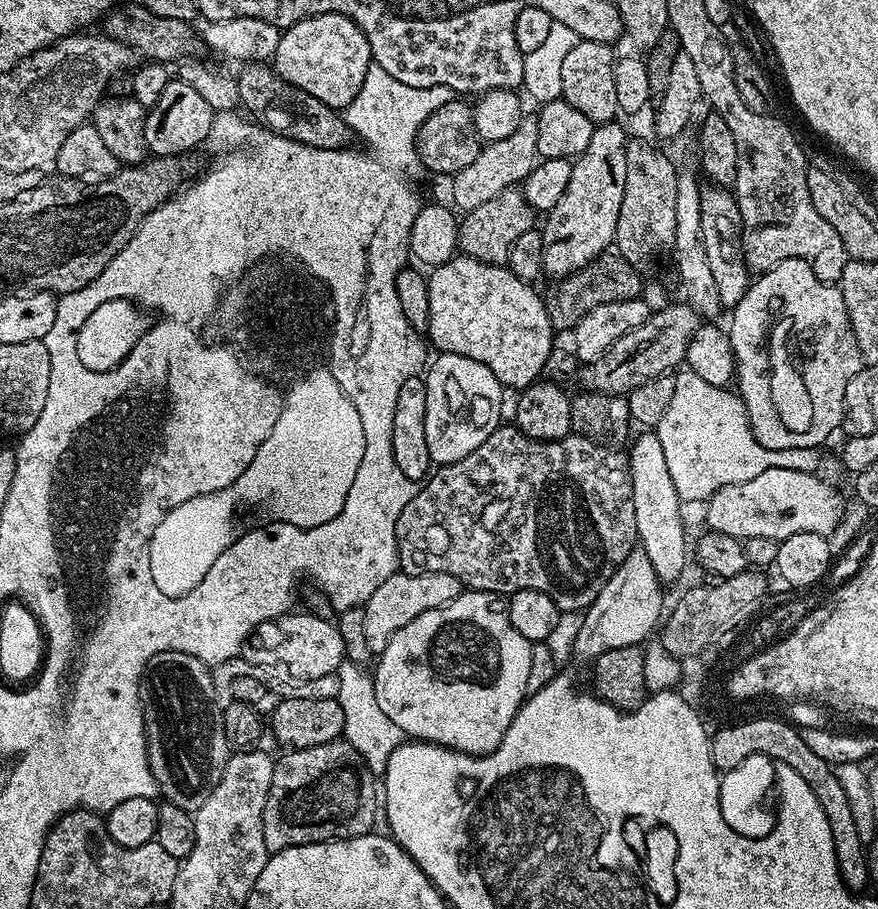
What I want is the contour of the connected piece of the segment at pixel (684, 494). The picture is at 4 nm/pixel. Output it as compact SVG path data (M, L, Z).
M680 370L675 373L674 394L670 398L670 407L656 425L654 431L661 440L663 453L666 458L667 469L670 470L671 481L680 495L681 501L707 501L722 486L750 482L758 478L758 474L766 474L766 470L802 470L816 472L820 464L820 452L815 448L791 448L790 450L770 450L764 448L754 438L752 427L746 414L746 406L735 391L725 387L718 388L710 385L703 378L698 378L689 370Z

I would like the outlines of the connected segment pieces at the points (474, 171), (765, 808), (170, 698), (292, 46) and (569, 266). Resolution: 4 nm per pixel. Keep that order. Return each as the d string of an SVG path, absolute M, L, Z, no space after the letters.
M521 119L518 130L514 130L514 134L510 134L510 138L485 143L481 147L478 158L474 158L474 162L470 162L470 166L466 166L466 170L451 177L453 200L451 203L464 214L474 210L478 206L490 202L490 198L498 198L498 194L502 194L502 190L517 187L532 173L534 166L540 161L538 126L535 119Z
M755 752L720 777L720 809L724 820L744 838L766 838L781 814L777 779L772 776L775 765L776 761L766 754Z
M185 652L158 654L148 660L148 667L144 669L140 698L147 712L144 730L148 737L148 765L156 775L157 785L180 795L171 797L170 802L174 806L195 813L202 806L204 795L211 792L214 786L218 786L230 755L228 739L222 726L224 713L218 703L209 665L197 656Z
M341 12L307 16L302 22L283 29L274 57L277 74L286 82L290 82L290 86L298 86L298 90L306 90L306 94L314 94L318 102L326 102L326 106L337 110L343 110L350 102L354 102L358 90L362 90L362 82L372 63L374 63L372 51L366 34L349 16L343 16Z
M612 121L606 124L600 124L593 127L592 134L590 136L589 145L586 146L586 150L573 161L571 176L569 185L566 186L565 194L562 194L561 198L558 198L558 203L545 215L545 224L542 224L541 232L543 234L544 241L542 242L542 262L544 263L544 276L550 278L563 278L574 274L580 268L585 268L592 260L598 260L601 256L605 255L613 247L616 239L617 224L618 224L618 212L621 209L622 197L625 193L626 184L626 158L628 157L628 134L619 125L619 121Z

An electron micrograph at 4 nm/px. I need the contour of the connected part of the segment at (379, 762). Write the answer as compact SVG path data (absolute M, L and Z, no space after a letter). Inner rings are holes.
M345 660L340 664L336 675L339 677L339 688L336 699L342 708L344 734L343 739L350 742L354 750L362 755L373 775L380 776L388 765L389 756L404 742L405 735L400 727L378 707L374 695L372 676L361 665Z

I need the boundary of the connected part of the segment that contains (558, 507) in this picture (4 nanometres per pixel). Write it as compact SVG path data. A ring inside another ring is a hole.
M501 426L473 450L453 464L439 465L423 481L422 487L406 502L402 514L398 514L396 527L396 549L400 559L399 571L417 576L423 572L445 572L458 578L465 589L477 592L495 592L497 594L511 594L518 590L542 590L560 607L561 613L583 613L598 598L602 586L610 582L616 573L616 567L634 550L638 539L636 535L634 499L631 490L631 470L628 468L629 453L624 450L607 448L598 442L590 442L590 438L570 434L561 440L535 440L515 426Z

